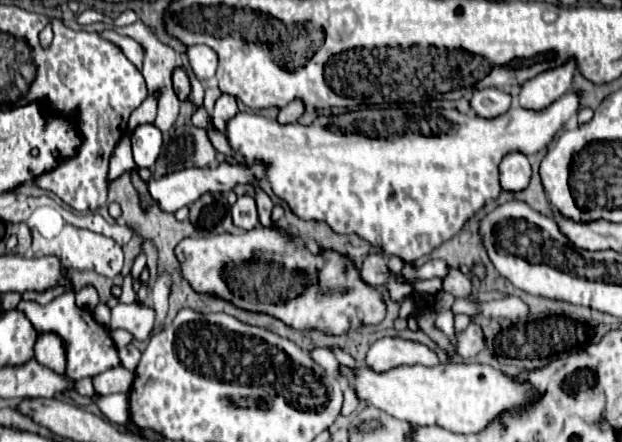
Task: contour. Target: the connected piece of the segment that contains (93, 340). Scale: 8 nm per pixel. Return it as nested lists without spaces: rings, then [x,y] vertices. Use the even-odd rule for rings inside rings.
[[[63,293],[47,305],[39,305],[35,301],[21,301],[17,309],[27,315],[27,319],[33,323],[37,333],[51,331],[63,339],[65,349],[67,349],[67,375],[69,377],[95,377],[103,373],[105,369],[119,365],[117,349],[113,345],[113,339],[109,337],[109,331],[93,319],[91,311],[85,311],[75,305],[75,293]]]

